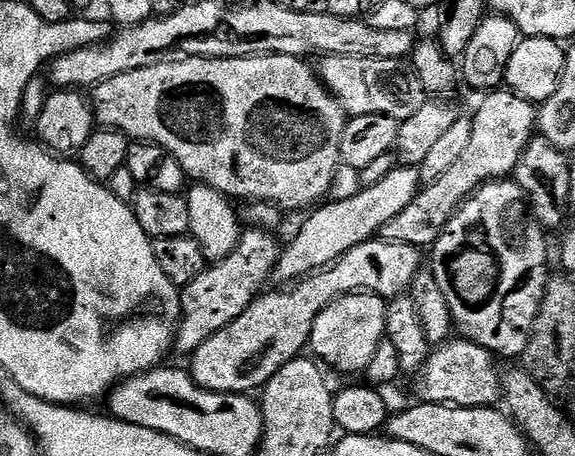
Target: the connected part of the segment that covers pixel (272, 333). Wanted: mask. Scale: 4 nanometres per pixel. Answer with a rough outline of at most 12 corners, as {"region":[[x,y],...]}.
{"region":[[382,236],[259,297],[189,356],[222,394],[262,391],[345,294],[406,295],[420,247]]}

